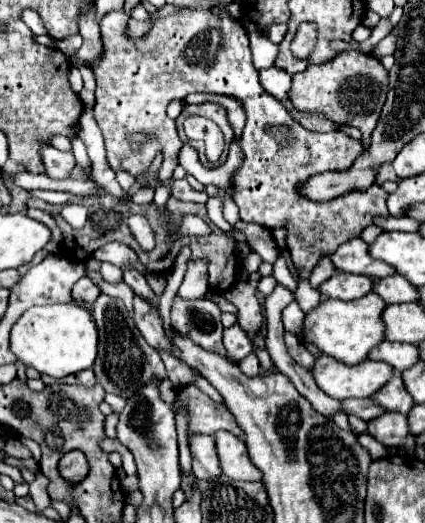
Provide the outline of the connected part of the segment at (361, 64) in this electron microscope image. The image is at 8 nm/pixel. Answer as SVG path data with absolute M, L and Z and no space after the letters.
M345 51L339 53L335 59L311 65L301 73L292 77L292 86L289 89L289 99L297 111L307 113L323 113L337 125L351 125L363 133L363 145L369 147L371 133L377 125L381 107L387 95L387 71L381 61L373 55Z

